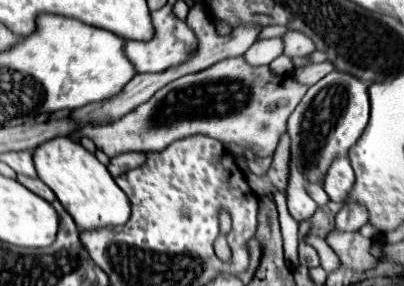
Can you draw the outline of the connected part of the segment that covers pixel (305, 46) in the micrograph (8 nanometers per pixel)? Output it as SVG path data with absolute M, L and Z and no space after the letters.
M286 31L282 35L284 41L284 55L288 57L306 57L308 53L312 53L316 47L312 45L312 41L308 41L308 37L304 37L302 33L296 31Z

